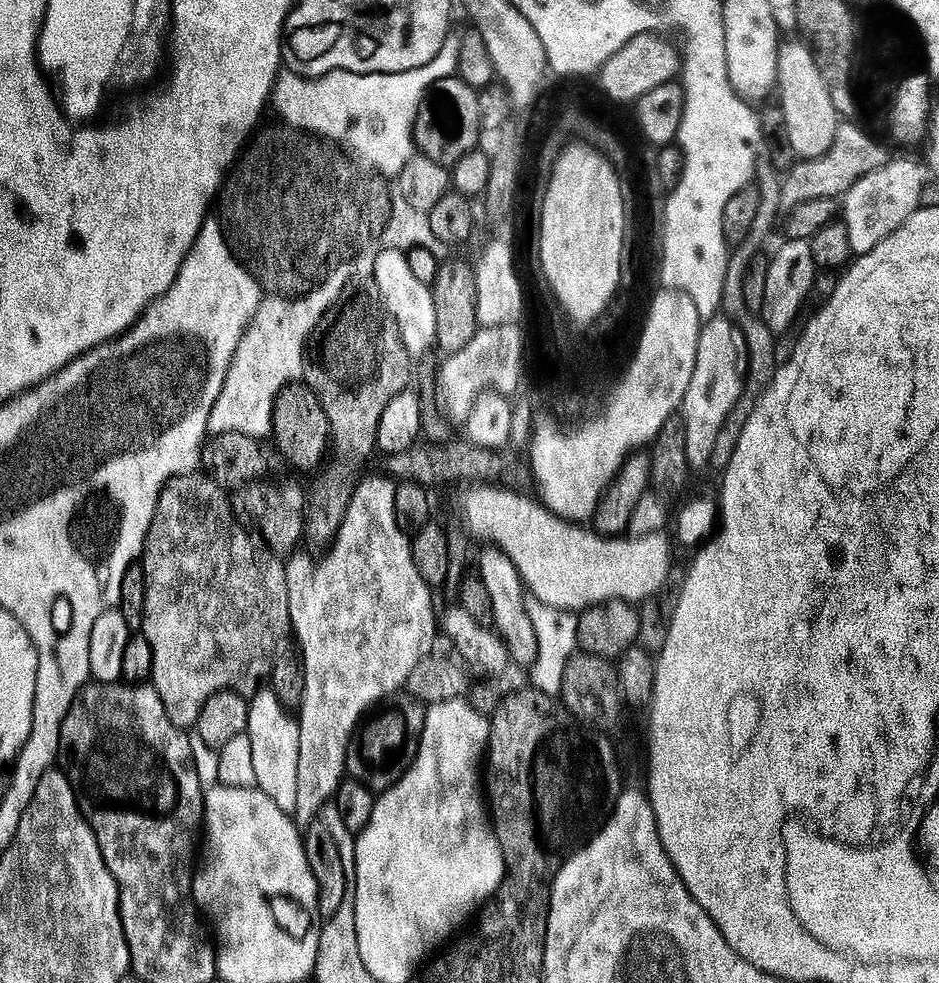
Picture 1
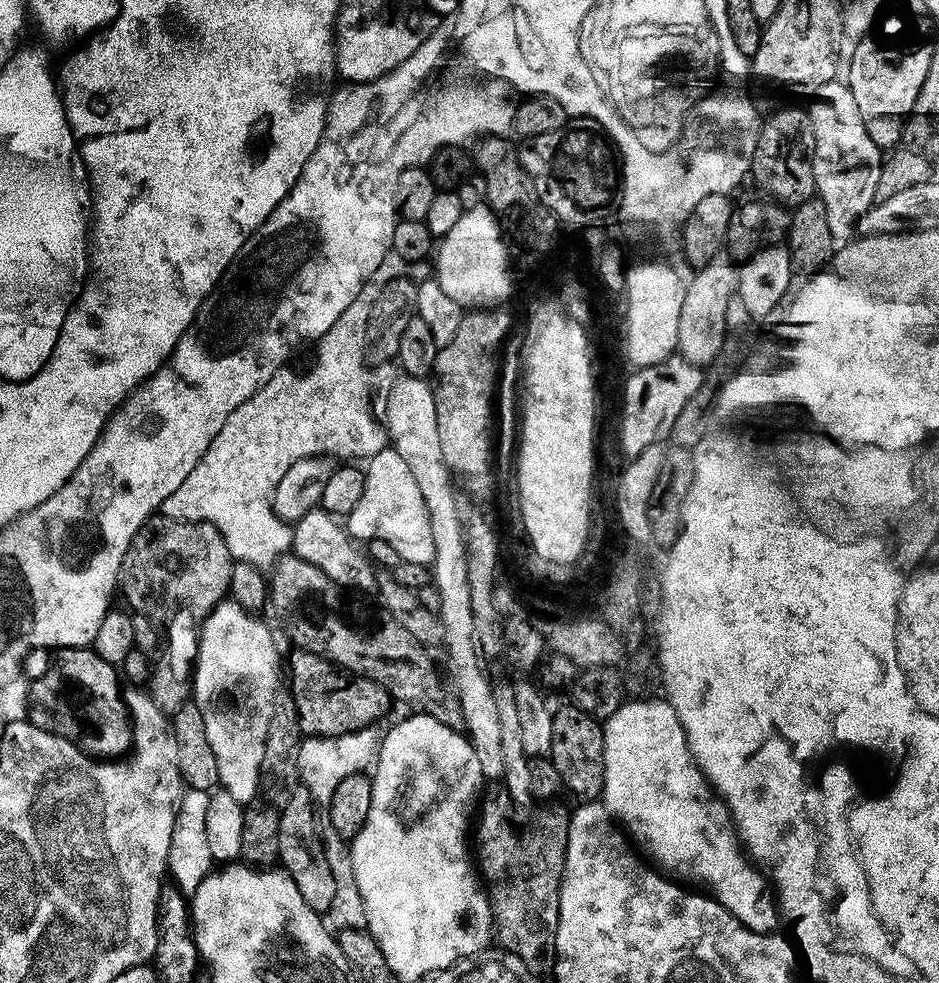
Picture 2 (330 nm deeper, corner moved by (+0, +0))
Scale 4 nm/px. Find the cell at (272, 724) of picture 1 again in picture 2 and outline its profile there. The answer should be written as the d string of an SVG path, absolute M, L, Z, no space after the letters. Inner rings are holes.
M231 598L221 600L217 604L216 610L204 619L204 623L198 633L196 663L194 665L194 675L192 676L192 696L198 706L198 710L202 710L202 719L206 721L206 738L210 742L210 750L214 750L214 758L218 762L219 787L228 792L230 798L234 798L242 805L248 804L250 798L254 798L254 794L258 790L258 774L262 766L262 750L266 746L266 730L270 730L270 714L274 710L278 699L276 687L280 684L280 668L282 672L282 660L280 664L280 656L276 653L276 644L268 637L268 628L259 620L260 618L259 615L248 612Z

